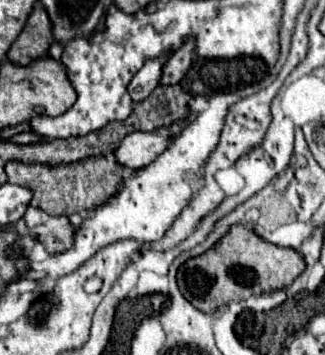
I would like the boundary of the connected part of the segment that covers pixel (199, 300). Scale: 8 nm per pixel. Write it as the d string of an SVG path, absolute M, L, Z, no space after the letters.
M236 225L222 243L218 243L200 257L188 259L178 269L178 287L180 293L196 309L212 315L224 305L238 303L254 295L286 289L304 269L306 261L302 259L300 251L262 241L254 231L250 231L250 227Z

